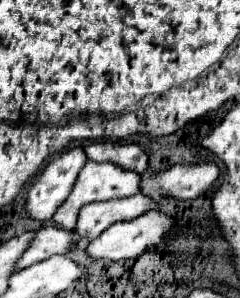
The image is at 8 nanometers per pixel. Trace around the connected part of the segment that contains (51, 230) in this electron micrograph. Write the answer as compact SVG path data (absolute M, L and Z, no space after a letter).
M42 226L36 234L36 238L30 242L28 250L18 260L18 270L32 266L40 260L46 260L54 254L68 254L76 246L78 236L74 236L74 230L64 230L58 226Z

